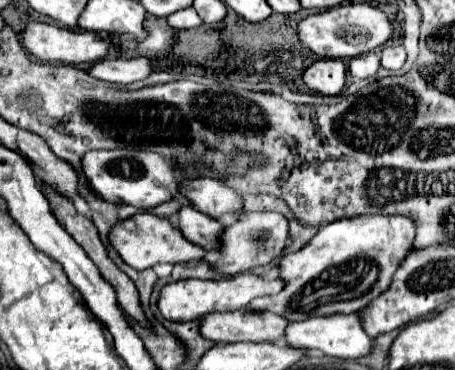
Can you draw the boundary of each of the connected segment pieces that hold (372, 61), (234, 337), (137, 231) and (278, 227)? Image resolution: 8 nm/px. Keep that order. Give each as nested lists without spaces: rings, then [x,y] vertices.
[[[368,52],[368,54],[362,54],[362,56],[356,56],[350,60],[350,74],[354,78],[368,78],[368,76],[374,76],[380,68],[380,58],[376,52]]]
[[[216,312],[204,316],[200,322],[200,336],[210,342],[276,342],[284,334],[284,324],[288,324],[282,316],[272,316],[272,312]]]
[[[138,212],[126,220],[120,220],[112,226],[108,240],[112,244],[112,248],[120,254],[120,258],[132,266],[134,270],[146,270],[152,268],[154,264],[182,264],[188,260],[202,260],[204,258],[204,248],[184,240],[184,236],[180,236],[180,232],[176,232],[176,226],[166,220],[166,218],[158,218],[150,212]]]
[[[242,212],[240,218],[232,224],[232,226],[226,226],[220,234],[220,258],[216,262],[212,262],[210,266],[220,272],[220,274],[226,274],[226,276],[236,276],[240,272],[246,272],[250,268],[256,268],[256,266],[264,266],[264,264],[270,264],[274,262],[276,258],[280,258],[282,250],[284,250],[284,242],[288,238],[288,220],[278,214],[278,212]]]

